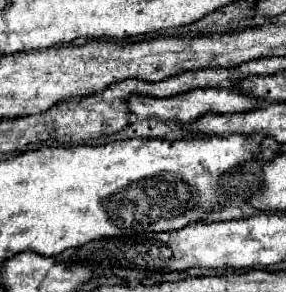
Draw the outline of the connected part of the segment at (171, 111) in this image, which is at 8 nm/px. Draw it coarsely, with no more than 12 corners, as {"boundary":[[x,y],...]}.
{"boundary":[[195,88],[153,98],[131,94],[127,108],[143,118],[193,122],[207,112],[257,108],[237,90]]}

